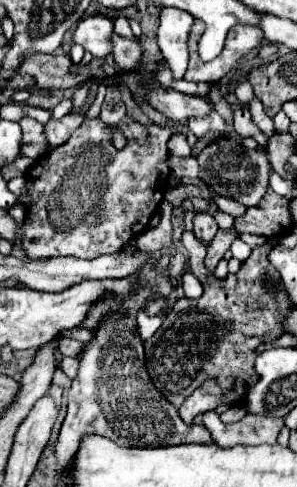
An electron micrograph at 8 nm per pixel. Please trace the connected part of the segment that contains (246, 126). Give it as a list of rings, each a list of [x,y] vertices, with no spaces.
[[[239,108],[239,110],[235,110],[235,132],[239,134],[239,136],[253,137],[259,146],[265,147],[268,143],[268,137],[253,124],[253,120],[251,120],[251,114],[249,114],[249,110],[247,108]]]

